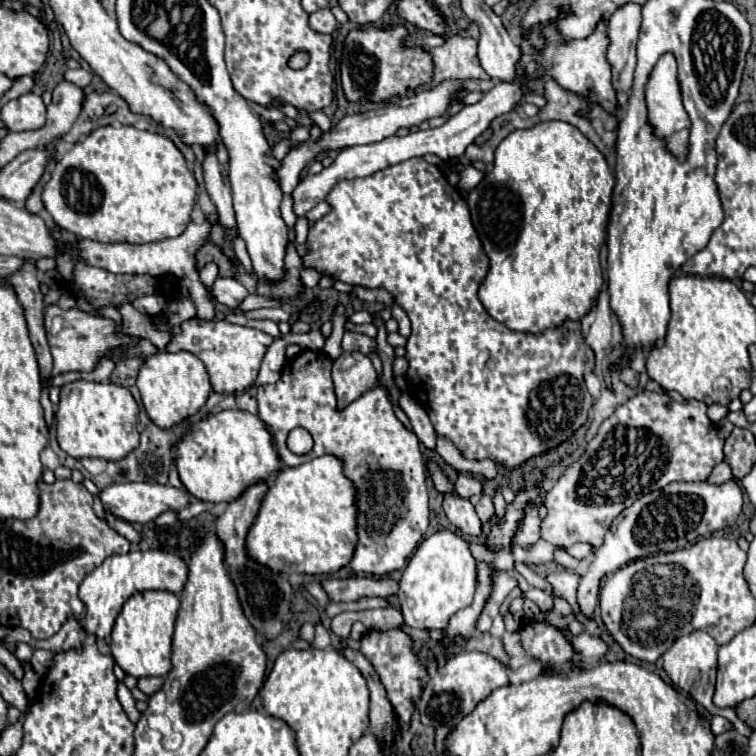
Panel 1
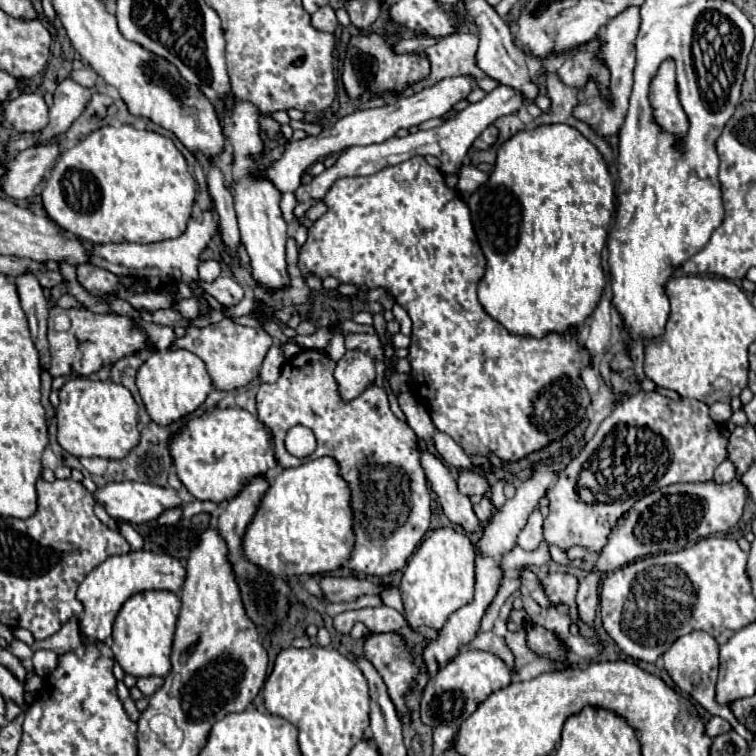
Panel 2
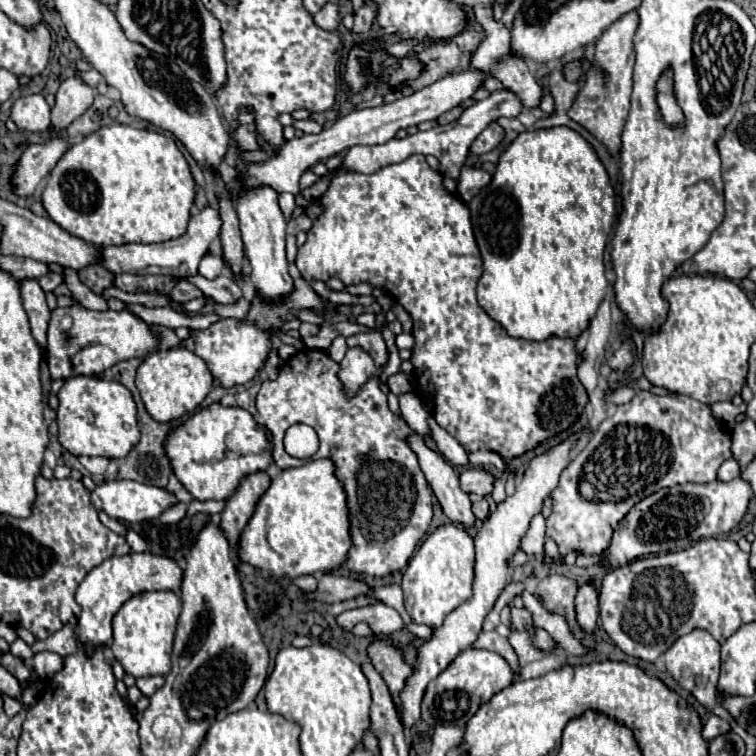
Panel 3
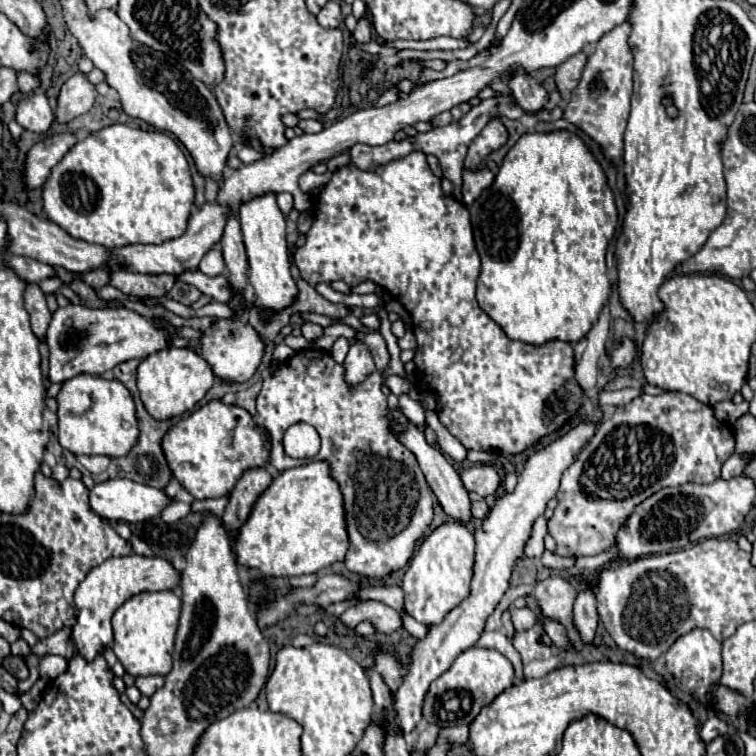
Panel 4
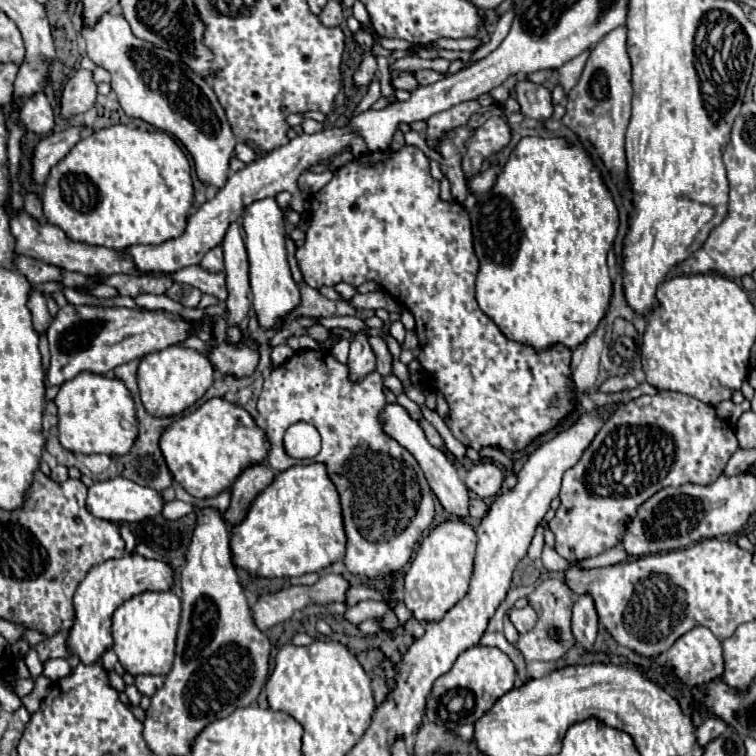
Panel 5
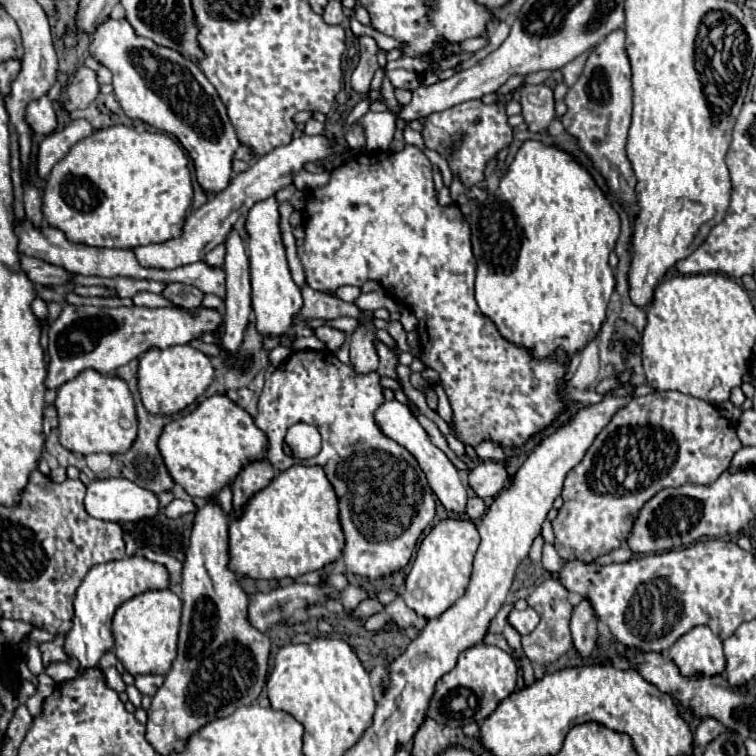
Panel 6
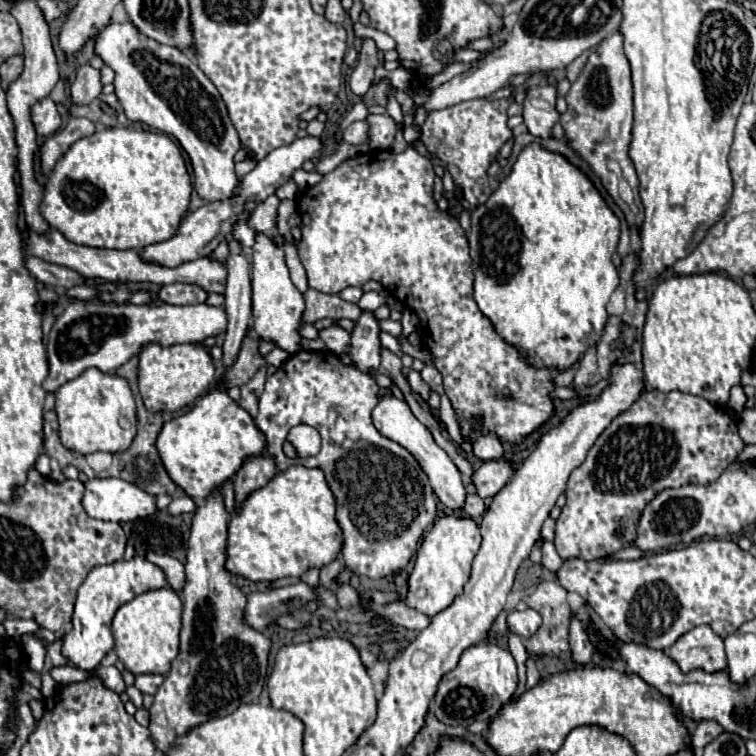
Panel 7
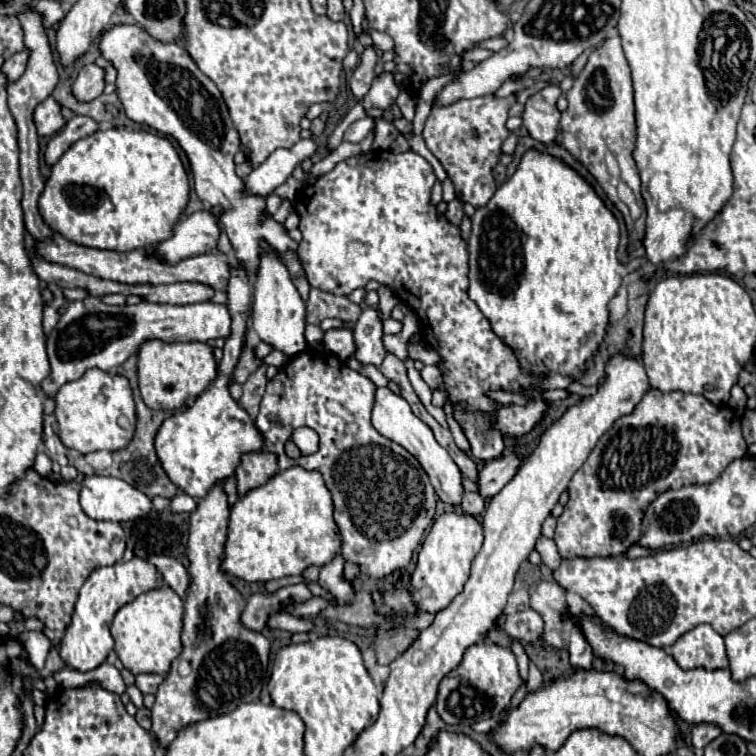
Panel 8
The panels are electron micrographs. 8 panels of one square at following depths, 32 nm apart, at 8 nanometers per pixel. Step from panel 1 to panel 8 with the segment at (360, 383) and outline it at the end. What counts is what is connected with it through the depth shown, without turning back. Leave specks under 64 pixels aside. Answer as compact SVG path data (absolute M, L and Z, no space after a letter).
M364 308L362 316L358 318L358 322L352 328L354 334L354 358L360 364L372 364L372 366L380 366L382 358L386 354L384 346L382 346L382 318L378 316L378 310L374 308Z

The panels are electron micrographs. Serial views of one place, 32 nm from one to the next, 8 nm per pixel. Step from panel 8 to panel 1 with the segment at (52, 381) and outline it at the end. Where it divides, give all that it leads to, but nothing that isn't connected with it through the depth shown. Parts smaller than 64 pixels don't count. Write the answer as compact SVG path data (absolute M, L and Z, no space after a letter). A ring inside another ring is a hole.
M56 304L44 308L44 330L46 330L48 344L50 344L50 350L52 350L52 356L54 356L54 370L52 370L54 376L58 376L62 372L70 372L70 370L90 372L96 366L96 362L104 358L108 348L122 346L122 344L134 340L132 336L122 334L122 324L116 324L110 318L92 316L92 314L80 312L76 308L62 310ZM56 316L62 318L62 328L58 332L52 328L54 326L52 322L54 322Z

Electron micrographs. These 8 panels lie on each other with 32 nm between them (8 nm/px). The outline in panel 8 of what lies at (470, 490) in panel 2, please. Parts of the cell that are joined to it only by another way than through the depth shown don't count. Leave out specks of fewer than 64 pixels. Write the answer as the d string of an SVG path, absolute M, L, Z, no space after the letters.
M502 456L496 460L488 460L478 470L478 494L482 498L496 496L518 472L522 460L516 456Z

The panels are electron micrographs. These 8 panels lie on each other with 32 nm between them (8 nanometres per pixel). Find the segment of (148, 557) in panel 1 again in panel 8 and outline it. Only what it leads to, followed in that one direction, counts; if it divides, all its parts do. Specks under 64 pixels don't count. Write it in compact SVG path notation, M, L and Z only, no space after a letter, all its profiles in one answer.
M134 556L128 562L116 562L112 566L102 566L96 568L84 586L80 588L78 600L76 600L76 610L72 614L70 628L66 630L62 642L60 642L60 656L70 668L76 668L80 672L94 670L104 662L108 652L114 648L114 640L110 636L110 624L114 614L128 602L132 602L136 596L160 588L164 584L162 574L154 564L148 560L142 560Z

